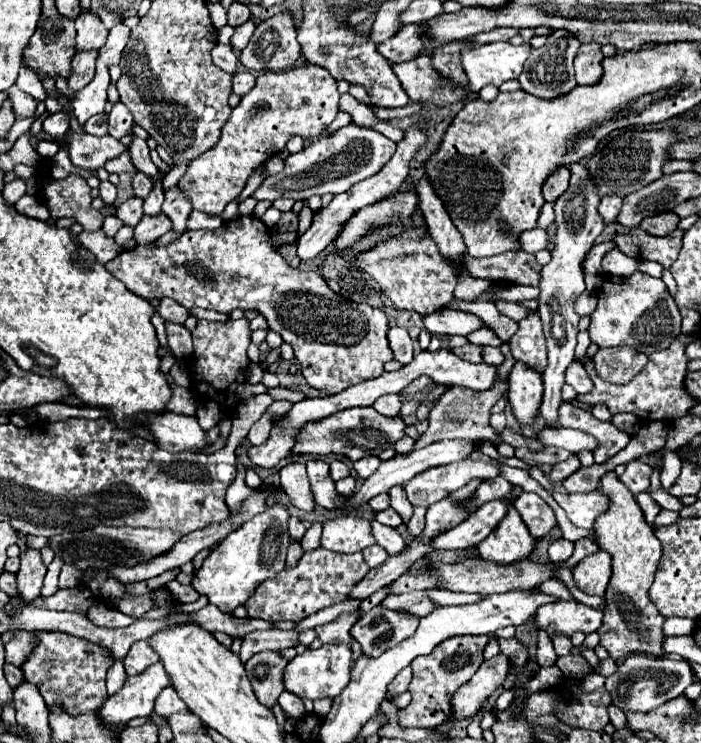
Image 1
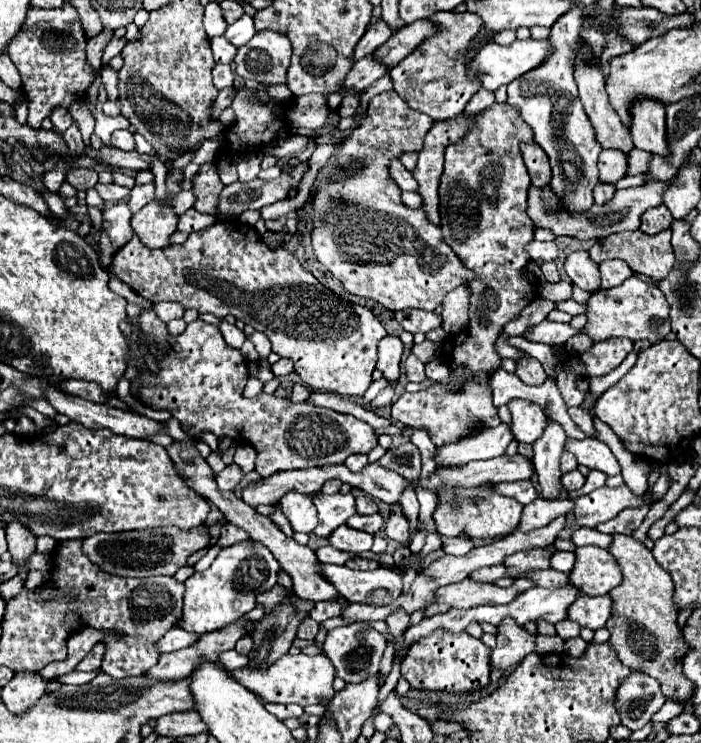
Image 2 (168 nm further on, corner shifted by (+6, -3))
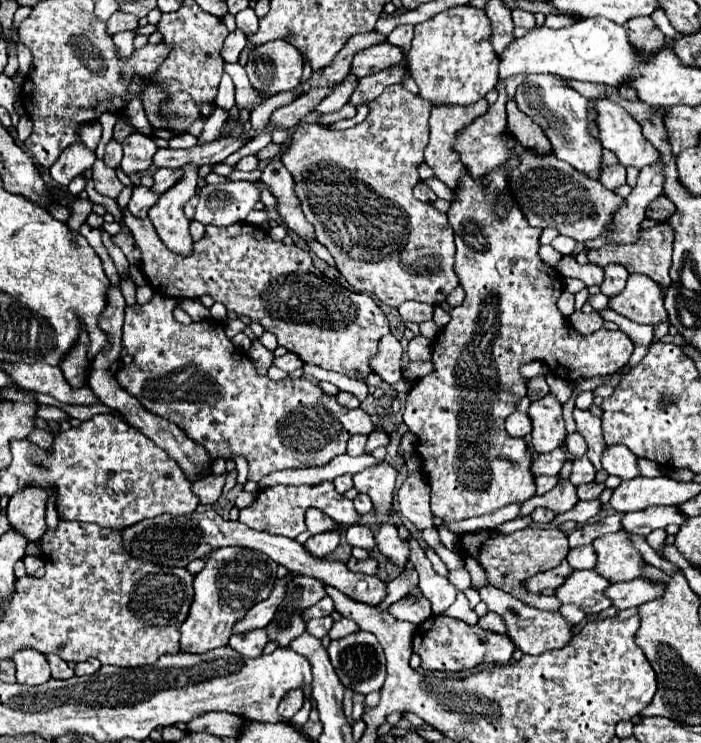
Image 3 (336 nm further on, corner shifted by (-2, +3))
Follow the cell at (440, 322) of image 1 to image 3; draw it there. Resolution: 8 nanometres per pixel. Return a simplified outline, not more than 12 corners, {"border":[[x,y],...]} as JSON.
{"border":[[422,302],[398,306],[402,320],[422,324],[432,320],[434,308]]}

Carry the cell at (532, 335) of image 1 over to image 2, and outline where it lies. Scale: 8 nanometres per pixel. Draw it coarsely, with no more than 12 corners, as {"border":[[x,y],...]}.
{"border":[[524,354],[516,360],[516,376],[528,386],[546,380],[542,364]]}

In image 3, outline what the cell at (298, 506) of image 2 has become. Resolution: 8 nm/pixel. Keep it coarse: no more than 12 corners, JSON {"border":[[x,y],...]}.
{"border":[[316,508],[306,512],[310,534],[346,530]]}

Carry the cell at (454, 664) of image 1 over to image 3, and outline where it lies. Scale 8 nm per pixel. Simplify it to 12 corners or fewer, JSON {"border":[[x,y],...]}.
{"border":[[432,616],[416,628],[422,668],[504,664],[510,636]]}

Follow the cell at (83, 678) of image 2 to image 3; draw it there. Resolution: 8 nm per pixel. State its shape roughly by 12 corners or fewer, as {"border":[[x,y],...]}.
{"border":[[48,654],[52,678],[66,680],[74,676],[62,658]]}

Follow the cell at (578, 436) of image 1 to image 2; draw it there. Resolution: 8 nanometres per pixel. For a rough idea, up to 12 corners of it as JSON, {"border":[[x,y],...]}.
{"border":[[568,438],[578,464],[620,474],[618,460],[598,438]]}

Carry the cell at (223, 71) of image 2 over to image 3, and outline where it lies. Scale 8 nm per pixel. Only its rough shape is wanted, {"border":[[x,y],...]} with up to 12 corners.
{"border":[[222,76],[214,104],[230,112],[234,102],[234,84]]}

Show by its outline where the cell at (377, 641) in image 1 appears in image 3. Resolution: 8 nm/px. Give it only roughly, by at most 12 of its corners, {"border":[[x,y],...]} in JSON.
{"border":[[370,632],[328,646],[340,682],[360,694],[382,688],[386,660]]}

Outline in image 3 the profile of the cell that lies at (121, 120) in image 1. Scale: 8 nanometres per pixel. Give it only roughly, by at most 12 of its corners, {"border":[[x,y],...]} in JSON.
{"border":[[144,134],[124,140],[122,172],[144,174],[158,150]]}

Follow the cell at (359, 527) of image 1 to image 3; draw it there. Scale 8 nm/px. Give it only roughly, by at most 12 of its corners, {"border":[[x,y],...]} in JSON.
{"border":[[354,524],[346,530],[350,546],[372,552],[374,532],[368,526]]}

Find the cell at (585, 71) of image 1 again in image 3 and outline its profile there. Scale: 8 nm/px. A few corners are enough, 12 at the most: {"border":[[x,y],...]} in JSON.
{"border":[[594,100],[600,142],[642,170],[660,154],[612,100]]}

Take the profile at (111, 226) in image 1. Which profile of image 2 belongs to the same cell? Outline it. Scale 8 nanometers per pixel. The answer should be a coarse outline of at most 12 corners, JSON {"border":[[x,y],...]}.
{"border":[[126,202],[104,210],[102,230],[114,250],[134,236]]}

